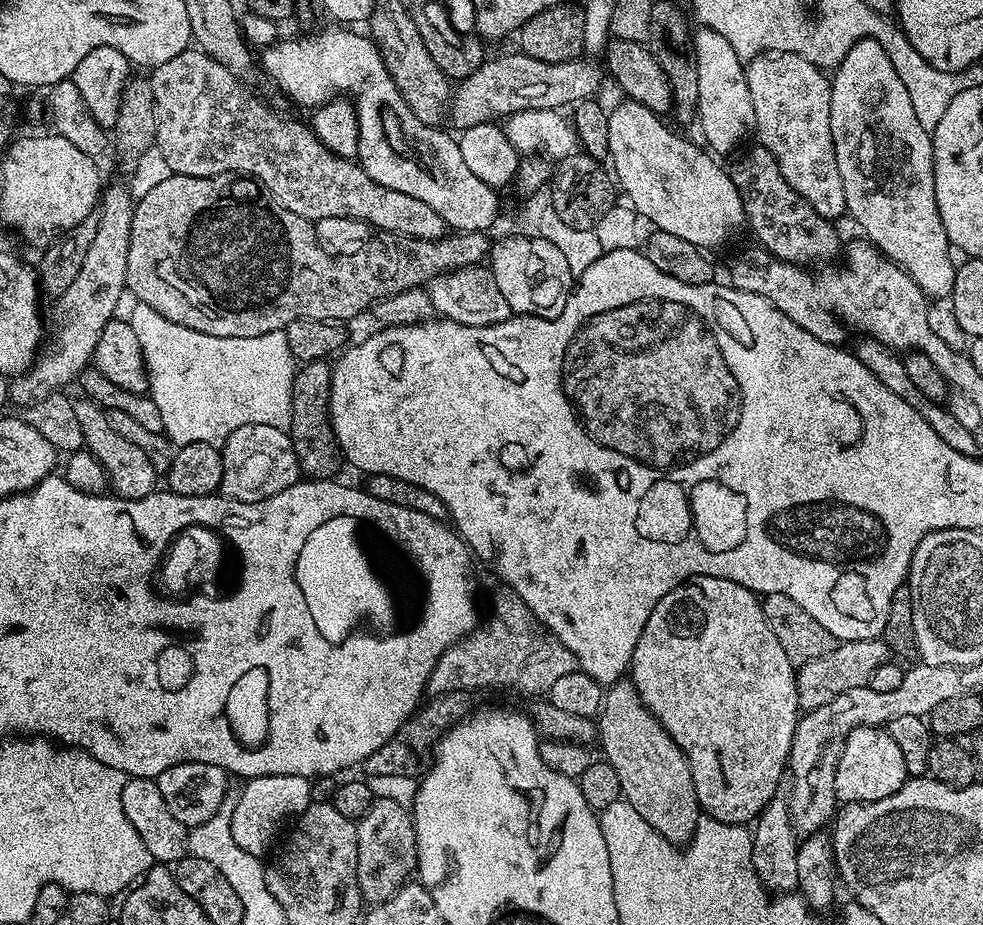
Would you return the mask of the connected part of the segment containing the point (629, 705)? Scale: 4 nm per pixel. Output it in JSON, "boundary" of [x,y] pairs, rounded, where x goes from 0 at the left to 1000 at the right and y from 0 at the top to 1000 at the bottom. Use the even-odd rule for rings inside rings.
{"boundary":[[[632,733],[617,741],[608,771],[609,806],[614,812],[611,813],[613,821],[629,836],[634,864],[645,871],[673,906],[689,915],[699,912],[708,903],[708,890],[714,881],[700,821],[655,762],[642,734]]]}

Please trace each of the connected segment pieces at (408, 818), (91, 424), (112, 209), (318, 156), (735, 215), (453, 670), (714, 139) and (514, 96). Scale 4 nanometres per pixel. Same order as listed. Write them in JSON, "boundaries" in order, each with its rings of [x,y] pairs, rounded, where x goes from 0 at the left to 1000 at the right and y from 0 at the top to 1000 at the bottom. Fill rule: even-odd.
{"boundaries":[[[[397,863],[379,864],[376,876],[363,888],[364,902],[364,951],[367,970],[378,979],[395,973],[422,944],[425,936],[423,895],[419,892],[419,879],[412,870]]],[[[89,430],[78,431],[75,436],[75,448],[79,451],[79,457],[83,459],[85,470],[85,484],[94,489],[96,495],[107,506],[113,531],[123,541],[139,541],[149,538],[154,532],[160,531],[161,511],[157,499],[144,486],[144,482],[136,482],[136,478],[124,474],[116,461],[112,461],[112,452],[109,444],[101,441],[98,436]]],[[[114,199],[103,206],[101,221],[101,240],[99,252],[91,267],[83,291],[79,299],[73,305],[69,314],[59,323],[59,339],[57,342],[57,357],[55,359],[55,372],[51,373],[34,390],[30,402],[15,408],[9,415],[11,430],[21,439],[27,439],[36,434],[41,434],[49,429],[52,425],[62,423],[67,419],[67,415],[73,414],[80,408],[94,390],[96,378],[99,376],[100,365],[103,358],[119,341],[118,332],[122,329],[122,323],[128,320],[130,302],[128,301],[128,279],[132,275],[132,244],[134,243],[134,227],[136,215],[131,208],[131,200]]],[[[192,54],[181,58],[181,63],[173,63],[173,67],[165,67],[165,71],[154,75],[153,85],[155,89],[155,101],[157,102],[157,128],[161,132],[159,142],[159,154],[157,160],[165,164],[165,170],[169,173],[169,179],[175,188],[181,190],[221,190],[231,186],[243,188],[245,190],[255,190],[258,195],[263,195],[269,200],[271,206],[285,219],[288,225],[303,231],[307,236],[318,240],[328,236],[360,236],[378,243],[379,248],[387,251],[404,251],[407,255],[420,255],[430,259],[445,259],[447,255],[453,254],[454,241],[452,237],[433,221],[427,218],[425,214],[411,210],[409,205],[399,205],[380,197],[372,188],[372,184],[366,181],[361,172],[341,169],[331,156],[326,155],[326,150],[319,146],[316,137],[312,133],[304,134],[301,130],[288,130],[279,118],[273,112],[268,112],[254,96],[251,95],[249,88],[238,80],[230,71],[226,71],[218,63],[214,63],[202,54]]],[[[639,106],[634,110],[636,112],[631,112],[619,121],[619,168],[622,185],[634,211],[635,208],[639,211],[638,219],[655,238],[659,237],[664,248],[687,253],[689,257],[698,257],[698,262],[706,262],[706,266],[717,270],[730,267],[752,242],[758,241],[755,214],[752,213],[752,208],[742,190],[742,183],[737,177],[732,178],[728,174],[731,172],[717,163],[711,155],[703,156],[698,148],[691,147],[687,137],[679,138],[668,122],[650,112],[648,108]]],[[[509,634],[501,644],[501,667],[485,674],[475,688],[452,704],[439,721],[435,744],[447,750],[468,745],[526,744],[529,748],[556,750],[575,729],[587,725],[584,707],[527,646],[523,637]]],[[[715,28],[709,31],[703,40],[702,52],[710,76],[708,124],[712,143],[716,146],[715,155],[728,166],[745,164],[761,146],[766,146],[769,136],[767,110],[763,110],[761,80],[753,59],[747,50],[743,50],[743,45],[739,45],[739,41],[734,41],[734,37]]],[[[528,54],[522,56],[522,61],[505,61],[502,65],[501,62],[493,64],[492,69],[486,71],[486,76],[482,76],[482,80],[478,80],[473,86],[463,92],[456,110],[454,125],[457,131],[460,129],[464,141],[481,138],[497,132],[509,132],[525,121],[535,119],[555,119],[556,117],[574,119],[577,112],[585,115],[590,109],[603,107],[607,103],[605,99],[610,95],[610,78],[612,82],[611,70],[610,74],[606,70],[609,68],[598,63],[580,67],[547,67],[547,63],[539,63]]]]}

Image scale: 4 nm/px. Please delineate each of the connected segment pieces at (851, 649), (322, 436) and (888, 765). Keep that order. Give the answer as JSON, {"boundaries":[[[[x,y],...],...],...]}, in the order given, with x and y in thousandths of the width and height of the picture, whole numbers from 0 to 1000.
{"boundaries":[[[[895,690],[861,692],[851,695],[850,701],[844,703],[836,711],[828,711],[810,722],[810,745],[815,766],[840,763],[840,759],[844,759],[844,755],[852,755],[852,750],[861,750],[861,746],[882,744],[885,729],[889,729],[889,724],[893,724],[893,720],[904,717],[904,714],[903,697]]],[[[334,389],[312,390],[298,409],[297,451],[291,464],[303,491],[305,509],[314,519],[336,519],[343,514],[348,490],[338,459],[338,394]]],[[[898,786],[870,787],[857,806],[848,837],[848,854],[851,866],[859,869],[880,869],[909,858],[923,842],[925,838],[922,824],[918,824],[914,805],[909,798],[905,798],[902,789]]]]}

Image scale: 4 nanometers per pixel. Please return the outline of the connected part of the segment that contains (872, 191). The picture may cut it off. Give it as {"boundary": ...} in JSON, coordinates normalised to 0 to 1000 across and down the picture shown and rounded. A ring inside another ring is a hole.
{"boundary":[[[877,42],[845,79],[844,90],[844,145],[848,154],[848,171],[852,175],[852,189],[857,192],[857,205],[861,205],[862,232],[871,237],[872,244],[879,250],[876,251],[878,258],[930,301],[941,320],[967,321],[974,286],[968,285],[969,274],[950,210],[948,149],[934,133],[930,110],[926,110],[926,101],[922,98],[922,89],[914,84],[909,67],[905,67],[901,54],[897,54],[893,45]]]}

